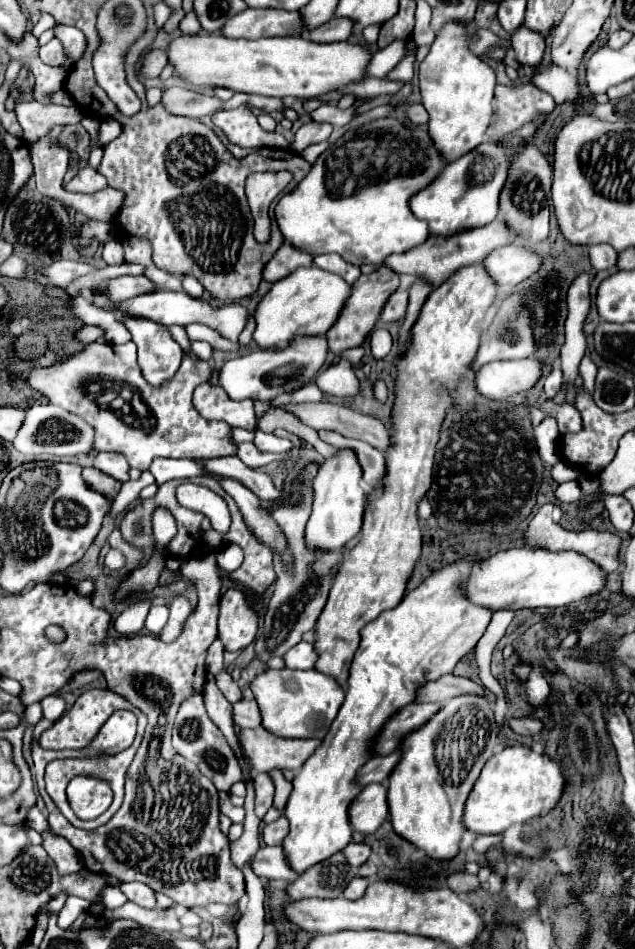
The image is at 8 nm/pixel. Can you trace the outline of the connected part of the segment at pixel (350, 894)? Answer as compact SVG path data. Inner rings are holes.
M355 877L355 879L347 885L347 889L343 891L343 897L345 897L345 899L359 899L359 897L365 893L367 885L369 885L367 879L363 879L363 877Z

